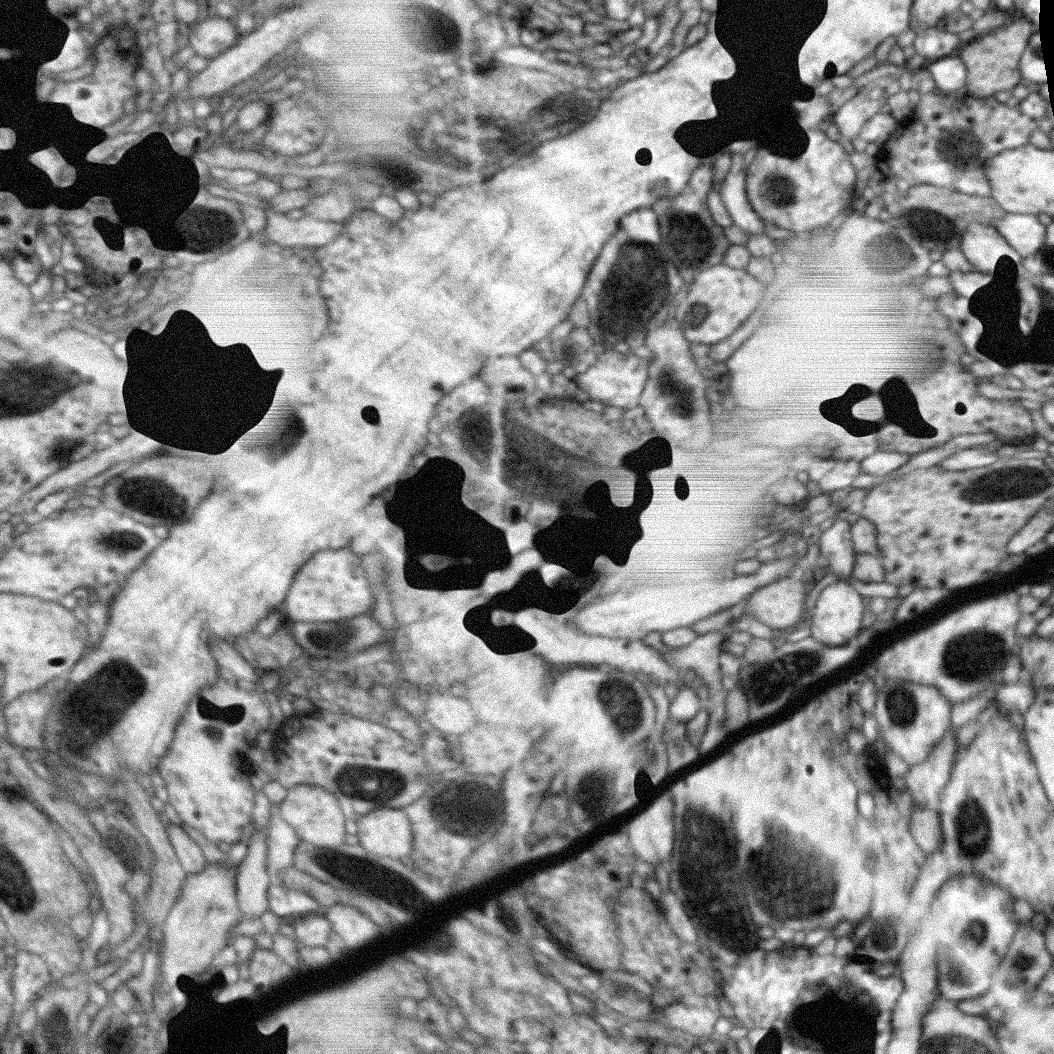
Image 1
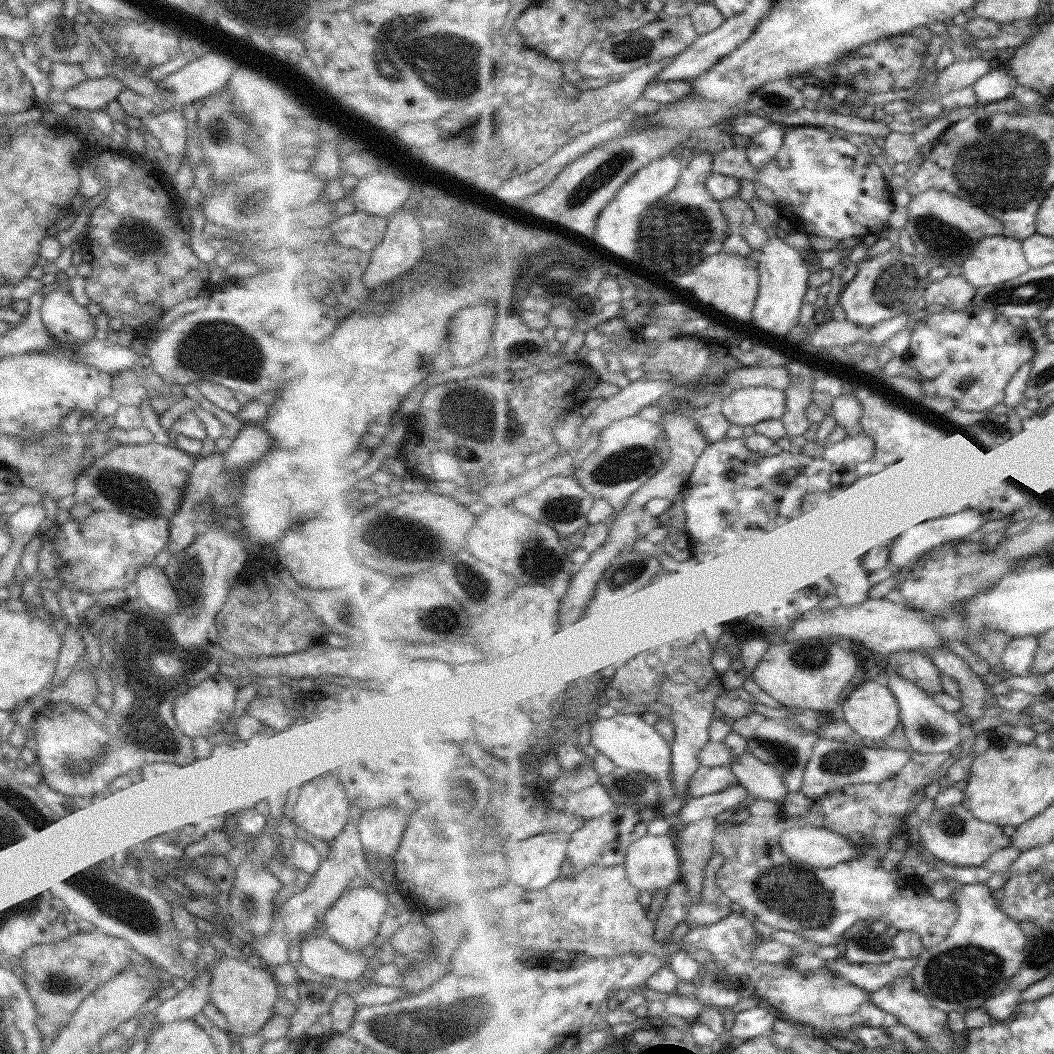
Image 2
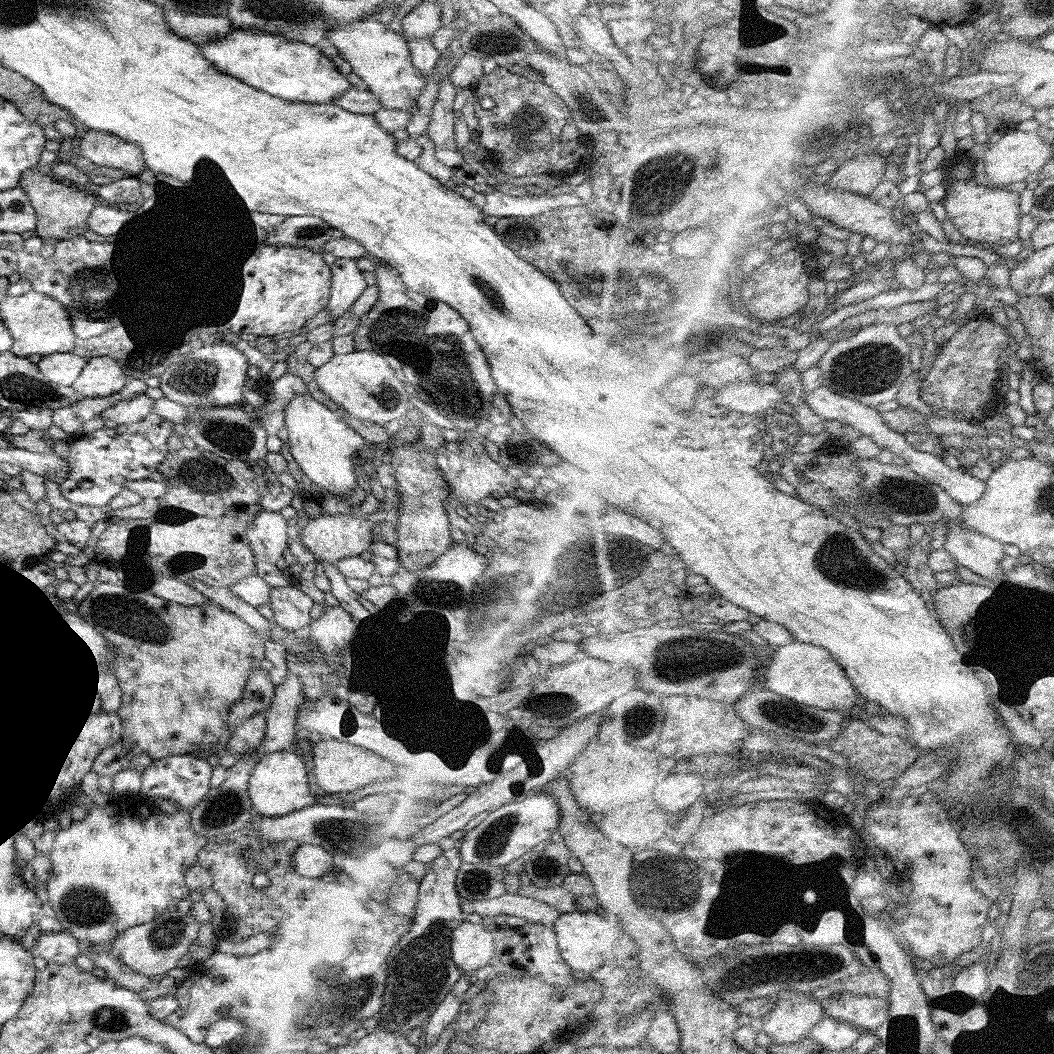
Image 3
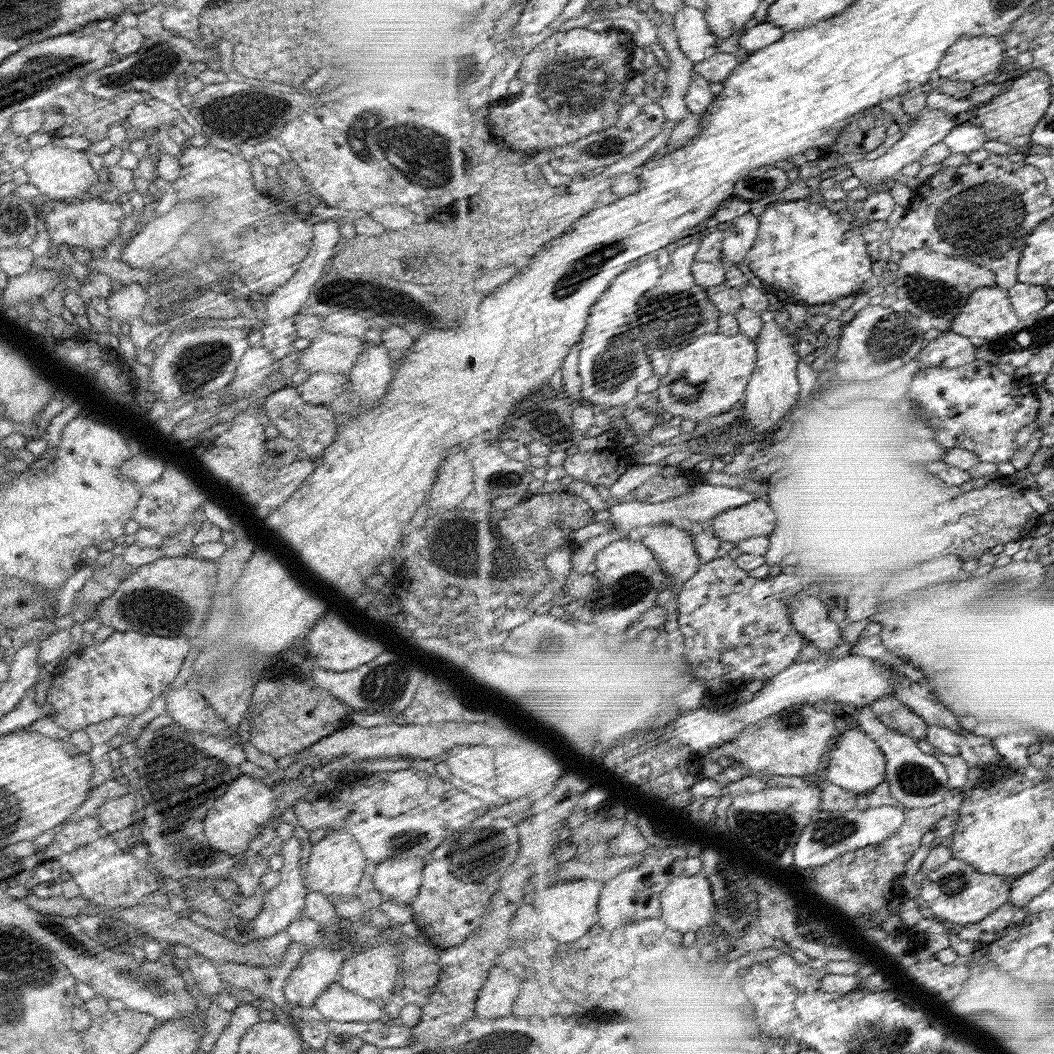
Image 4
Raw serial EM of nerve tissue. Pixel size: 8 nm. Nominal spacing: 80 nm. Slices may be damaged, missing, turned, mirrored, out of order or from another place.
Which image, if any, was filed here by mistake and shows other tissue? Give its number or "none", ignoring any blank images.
none

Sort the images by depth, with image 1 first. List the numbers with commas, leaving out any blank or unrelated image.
1, 3, 4, 2

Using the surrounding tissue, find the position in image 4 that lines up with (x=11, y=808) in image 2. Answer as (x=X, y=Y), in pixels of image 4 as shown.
(x=45, y=937)

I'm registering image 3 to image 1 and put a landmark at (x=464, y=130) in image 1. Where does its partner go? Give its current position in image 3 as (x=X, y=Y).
(x=616, y=285)

